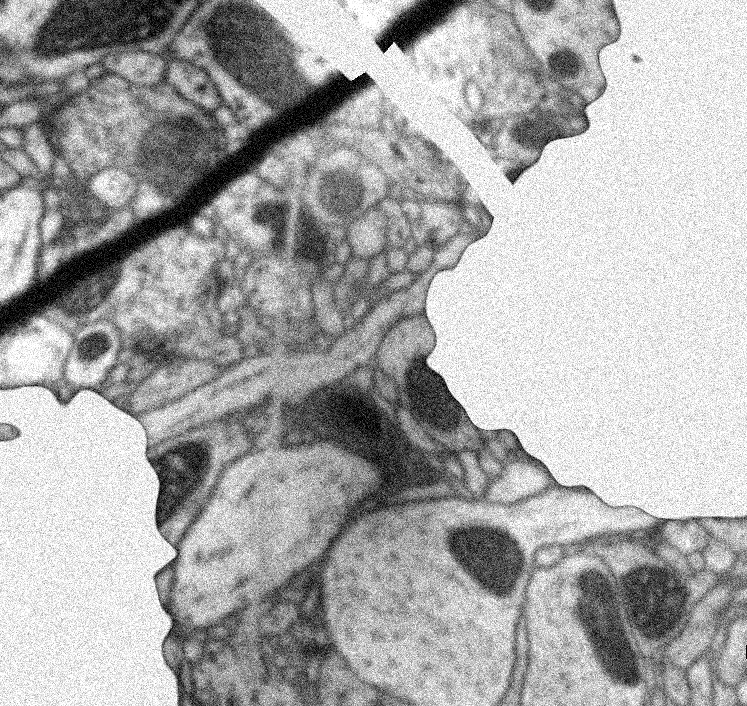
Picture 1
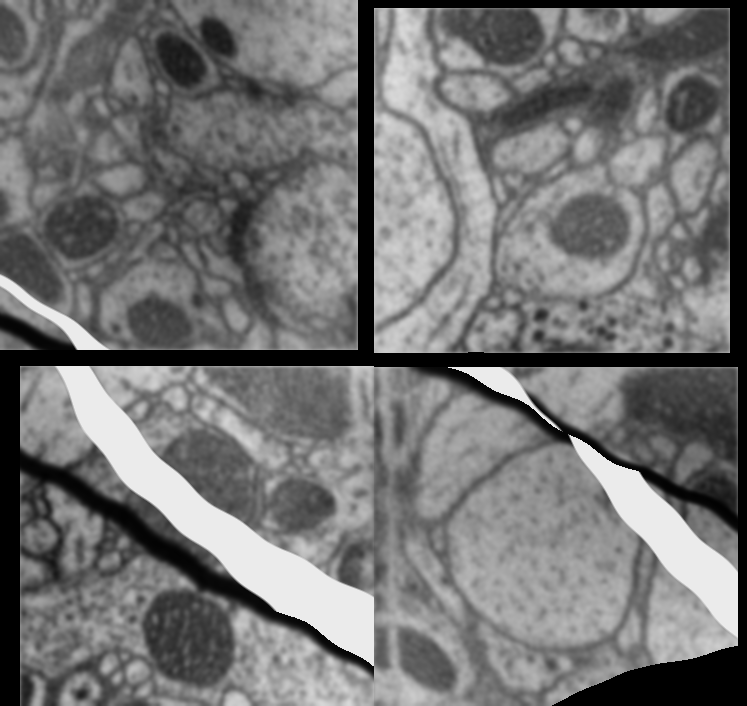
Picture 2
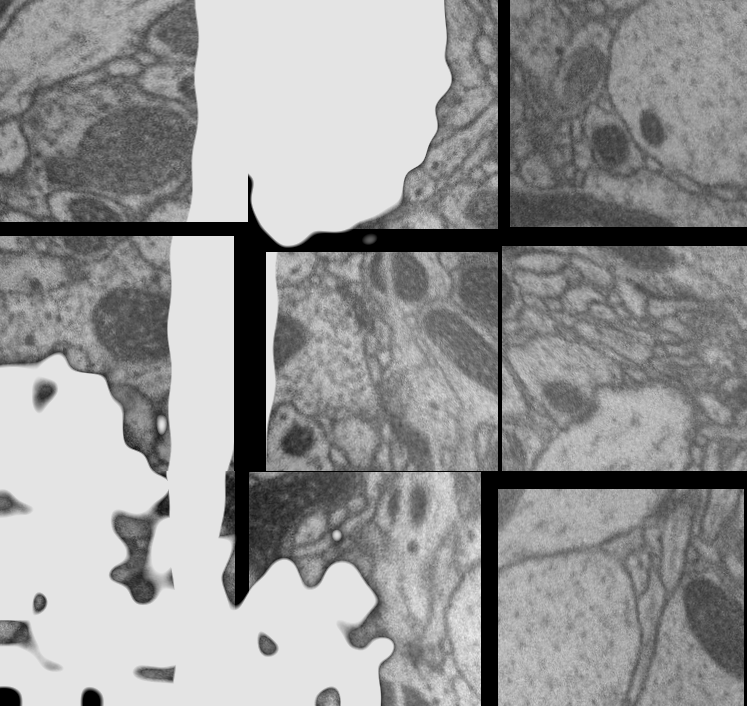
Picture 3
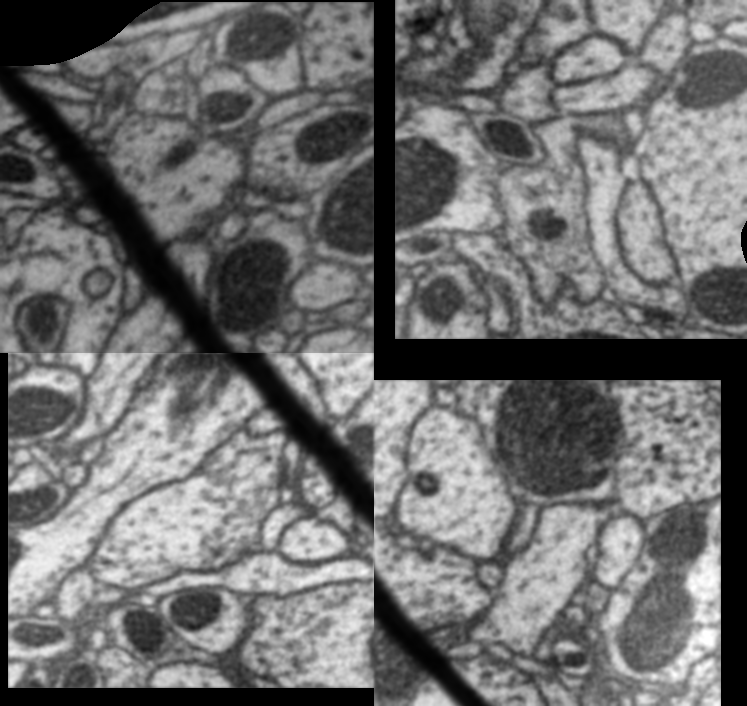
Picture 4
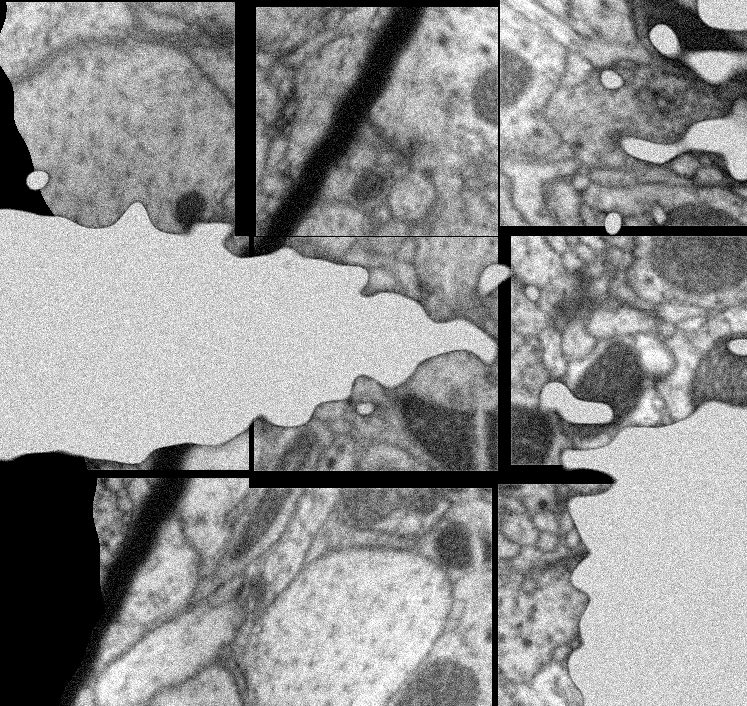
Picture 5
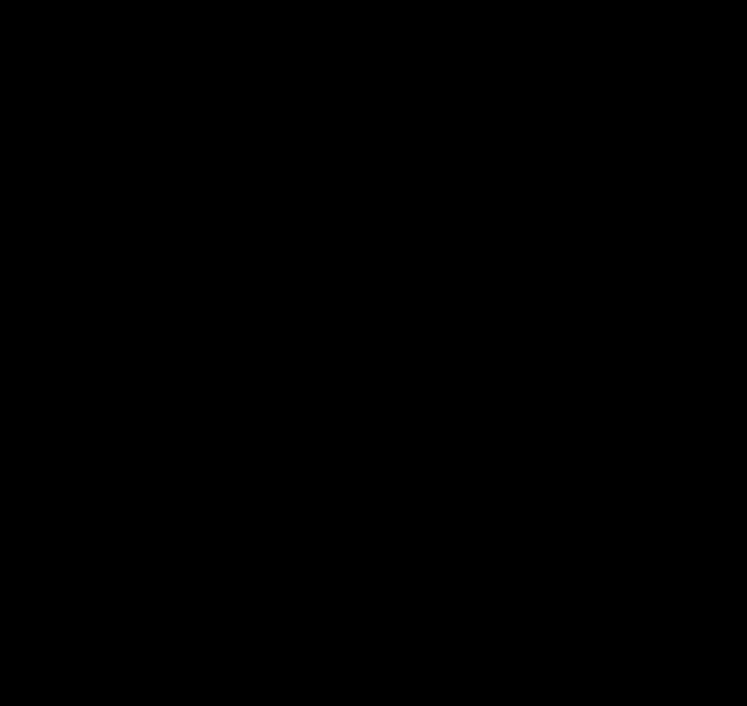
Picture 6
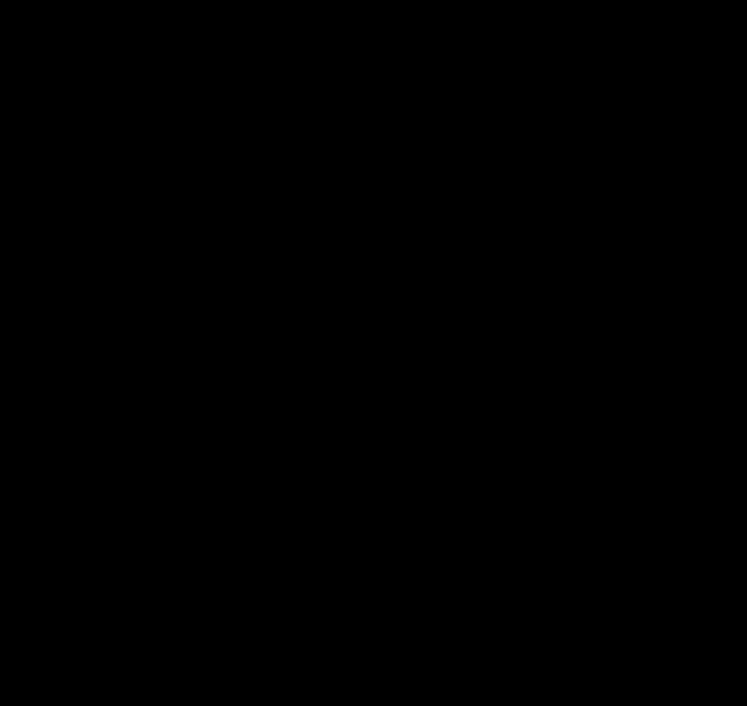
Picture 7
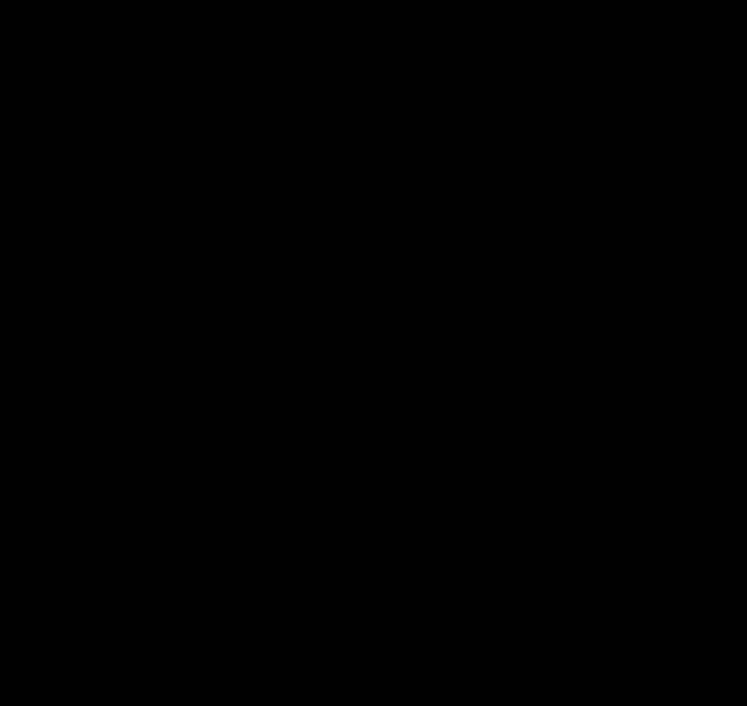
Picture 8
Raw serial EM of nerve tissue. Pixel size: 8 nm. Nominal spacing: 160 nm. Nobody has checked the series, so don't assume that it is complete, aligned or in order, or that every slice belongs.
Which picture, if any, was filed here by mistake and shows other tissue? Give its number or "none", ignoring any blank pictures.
4

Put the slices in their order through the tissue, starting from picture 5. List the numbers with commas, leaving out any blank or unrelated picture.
5, 3, 2, 1

